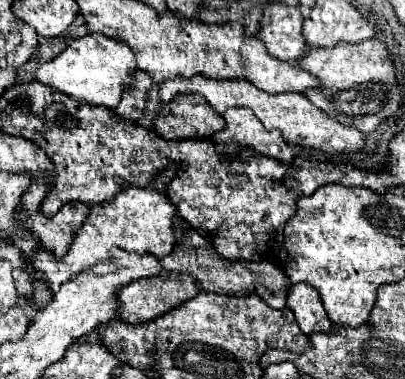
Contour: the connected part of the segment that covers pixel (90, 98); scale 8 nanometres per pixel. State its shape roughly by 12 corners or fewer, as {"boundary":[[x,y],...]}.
{"boundary":[[104,34],[74,40],[36,80],[116,108],[136,58]]}

